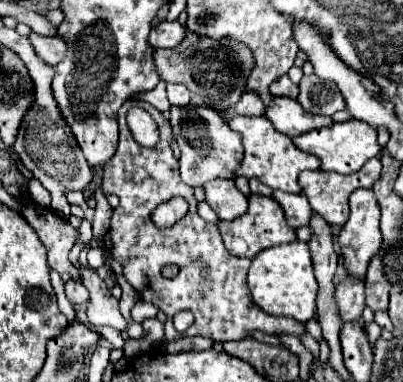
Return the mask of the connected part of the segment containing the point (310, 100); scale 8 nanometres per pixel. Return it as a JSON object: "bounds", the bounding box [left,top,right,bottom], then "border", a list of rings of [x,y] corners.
{"bounds":[299,74,345,116],"border":[[[315,74],[303,76],[299,82],[299,104],[319,116],[331,116],[337,110],[345,110],[345,100],[335,82],[317,78]]]}

